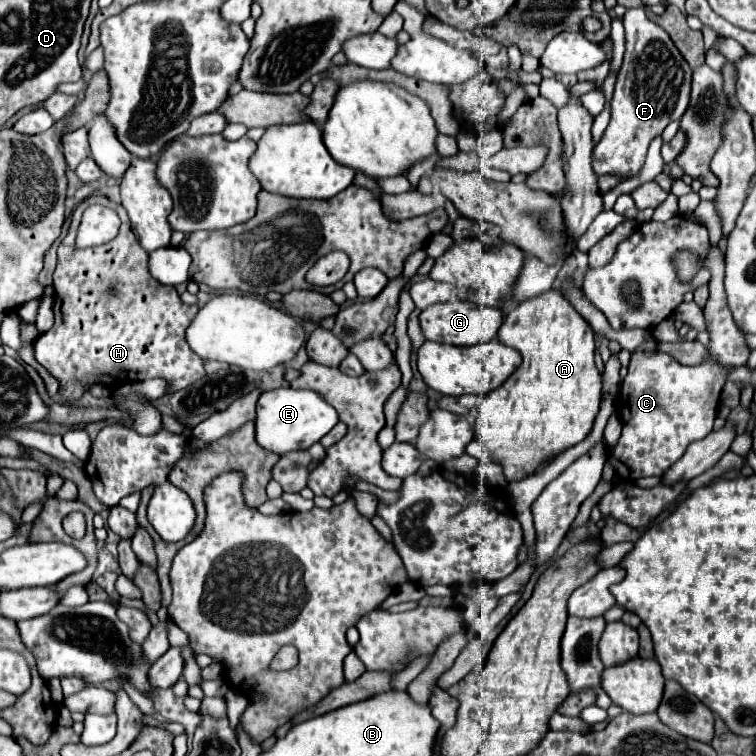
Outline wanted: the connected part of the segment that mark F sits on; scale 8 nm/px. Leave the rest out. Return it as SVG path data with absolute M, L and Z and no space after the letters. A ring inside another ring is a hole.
M627 9L625 25L625 57L619 71L613 97L611 121L599 145L593 149L593 169L597 175L613 173L623 181L637 177L651 141L663 133L671 121L679 121L689 105L691 95L691 67L673 45L671 37L649 17L645 9Z

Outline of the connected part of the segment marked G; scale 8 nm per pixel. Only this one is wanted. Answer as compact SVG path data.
M471 301L439 303L439 305L433 305L433 307L427 307L419 315L419 325L421 325L423 337L427 341L447 343L447 345L479 345L479 343L489 343L497 335L501 323L503 323L503 311L501 309L475 305Z

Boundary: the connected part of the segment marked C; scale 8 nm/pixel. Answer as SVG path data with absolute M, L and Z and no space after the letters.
M711 247L709 255L702 262L687 251L679 251L674 257L674 264L678 277L683 282L691 280L701 265L711 271L709 299L703 307L709 333L709 361L703 361L695 367L681 365L671 355L657 351L657 341L653 337L631 353L629 373L621 387L621 399L625 399L623 407L619 407L623 433L611 457L611 463L622 480L636 481L651 475L663 475L685 453L689 443L705 439L713 431L717 403L727 375L733 369L745 365L749 357L743 333L739 333L731 311L727 309L727 295L723 289L725 263L719 247Z

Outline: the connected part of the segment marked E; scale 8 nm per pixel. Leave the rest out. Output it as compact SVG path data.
M273 389L263 391L257 401L257 419L255 419L255 437L257 443L277 455L307 449L313 443L317 443L323 435L327 435L335 425L339 417L337 411L317 393L305 391L305 389Z

